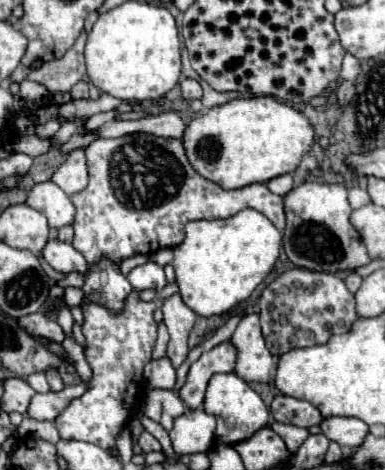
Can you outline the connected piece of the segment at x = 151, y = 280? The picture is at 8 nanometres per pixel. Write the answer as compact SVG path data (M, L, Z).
M147 262L143 266L137 266L129 272L127 280L131 282L131 286L141 292L141 290L163 290L165 284L167 284L167 278L165 278L165 272L161 266L157 266L155 262Z

